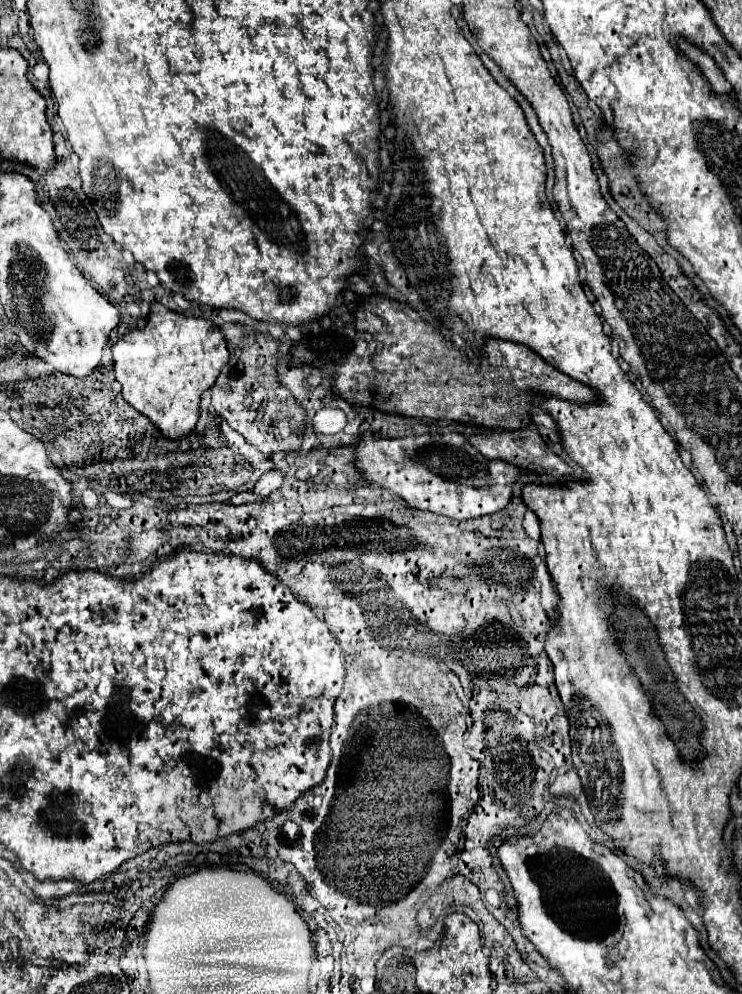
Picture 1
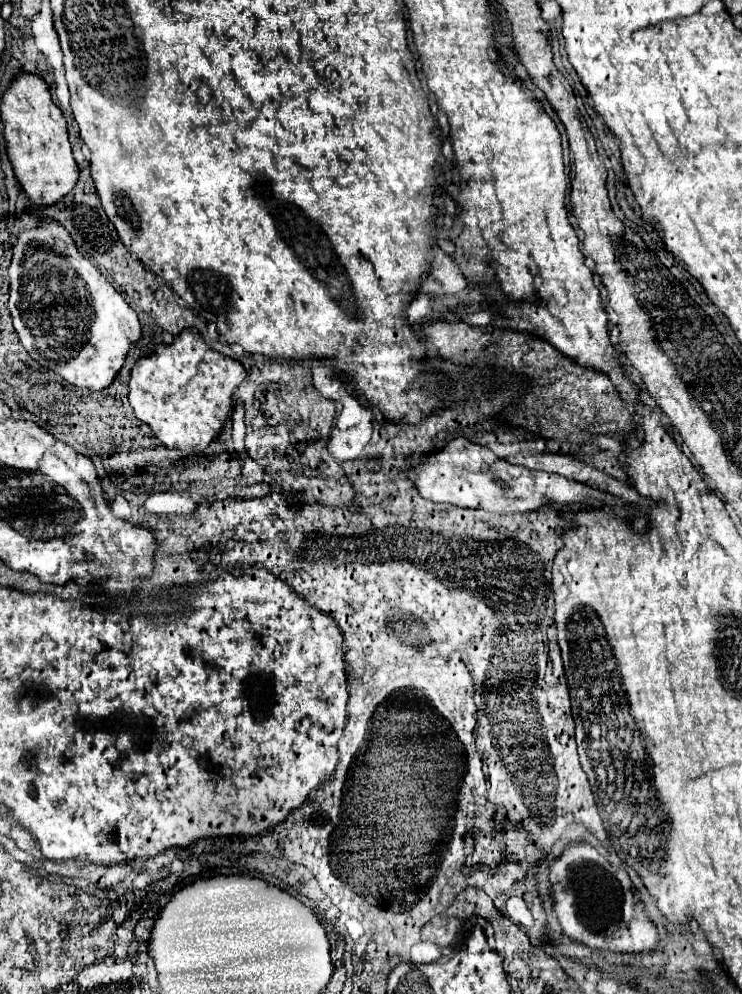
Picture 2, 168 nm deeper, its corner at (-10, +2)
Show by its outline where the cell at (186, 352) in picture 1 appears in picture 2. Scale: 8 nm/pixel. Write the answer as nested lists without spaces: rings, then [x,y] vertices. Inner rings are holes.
[[[186,328],[178,336],[174,336],[170,344],[156,344],[150,354],[136,360],[128,384],[130,386],[128,400],[134,408],[136,418],[146,422],[164,446],[190,454],[200,454],[212,442],[212,438],[222,430],[224,420],[230,416],[232,410],[234,390],[244,378],[246,370],[240,360],[228,358],[218,350],[214,350],[212,346],[208,346],[196,328]]]

